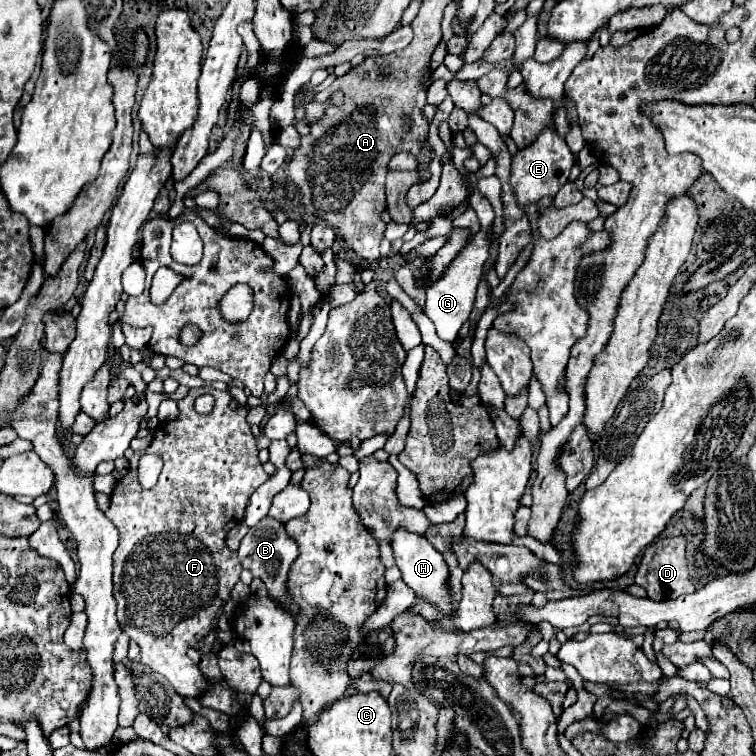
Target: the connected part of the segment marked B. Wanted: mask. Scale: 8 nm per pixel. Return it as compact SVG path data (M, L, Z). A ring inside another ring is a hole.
M262 519L258 525L254 525L242 539L240 549L238 549L238 557L244 569L252 571L254 577L260 577L264 581L264 585L268 587L268 593L272 599L280 599L280 601L288 601L288 607L292 609L292 613L298 611L298 607L288 599L286 595L286 573L290 569L290 565L294 563L298 555L296 543L286 535L284 525L278 523L276 519Z

